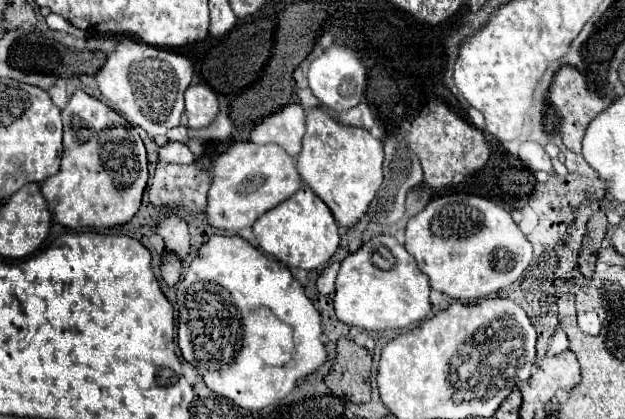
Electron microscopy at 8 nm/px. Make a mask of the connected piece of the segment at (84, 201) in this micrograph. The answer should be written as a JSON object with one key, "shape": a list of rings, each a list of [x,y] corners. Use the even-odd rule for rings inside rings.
{"shape":[[[76,90],[62,112],[64,148],[60,172],[42,182],[40,192],[48,202],[54,222],[70,230],[114,228],[132,220],[142,204],[148,182],[146,148],[134,126],[118,112]]]}

